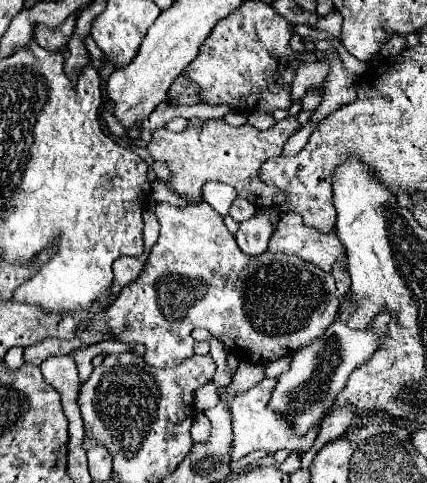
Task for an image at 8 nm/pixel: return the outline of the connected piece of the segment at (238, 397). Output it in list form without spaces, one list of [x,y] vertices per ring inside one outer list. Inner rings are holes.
[[[264,379],[262,383],[254,385],[252,389],[244,391],[244,393],[226,393],[224,399],[229,399],[232,404],[232,429],[234,429],[234,445],[232,445],[232,461],[242,459],[244,455],[248,455],[250,451],[262,449],[266,453],[276,453],[278,449],[288,449],[288,451],[296,451],[296,453],[306,453],[320,431],[320,423],[316,427],[312,427],[312,431],[308,431],[308,435],[296,435],[290,419],[282,417],[278,411],[272,411],[268,407],[270,403],[270,395],[276,387],[276,379]]]

